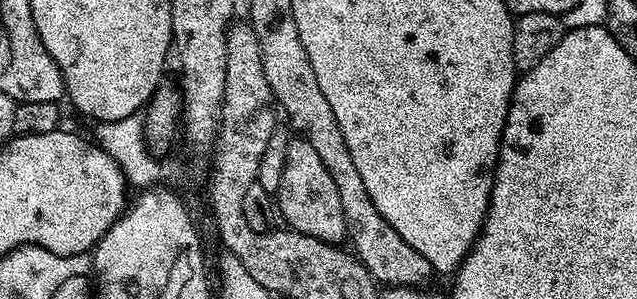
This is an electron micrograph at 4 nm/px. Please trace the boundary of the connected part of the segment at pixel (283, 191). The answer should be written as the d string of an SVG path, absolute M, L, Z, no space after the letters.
M291 137L288 156L284 156L284 176L280 176L280 188L276 195L276 210L287 227L297 234L307 234L321 242L338 244L347 237L344 208L340 208L340 192L332 181L332 172L324 168L316 148L308 140Z

